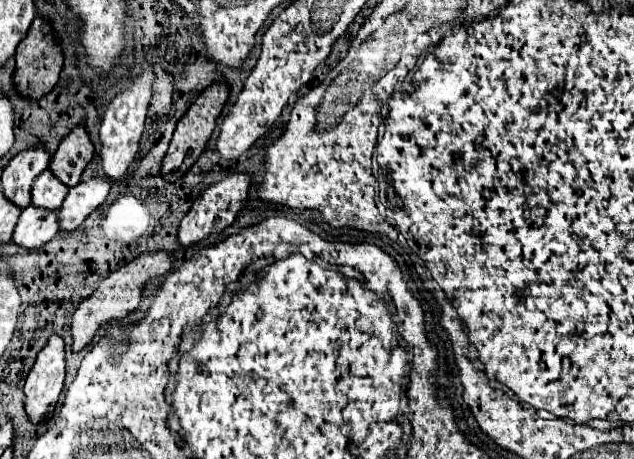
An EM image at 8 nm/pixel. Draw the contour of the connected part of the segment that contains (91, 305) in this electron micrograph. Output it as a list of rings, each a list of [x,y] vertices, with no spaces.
[[[160,251],[160,253],[146,253],[146,255],[140,255],[136,261],[120,267],[114,273],[110,273],[100,283],[100,287],[94,291],[94,295],[84,299],[76,307],[76,311],[74,311],[72,327],[70,327],[70,331],[72,331],[72,353],[78,353],[84,347],[88,347],[100,327],[106,327],[112,321],[124,319],[126,315],[136,311],[140,307],[140,299],[142,299],[144,287],[148,283],[154,283],[158,277],[164,277],[172,269],[172,263],[174,263],[174,255],[168,255],[164,251]]]

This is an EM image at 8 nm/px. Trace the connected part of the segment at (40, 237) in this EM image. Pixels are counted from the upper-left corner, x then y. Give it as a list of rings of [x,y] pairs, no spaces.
[[[26,207],[18,219],[12,241],[26,251],[42,249],[54,239],[58,231],[58,211],[38,211],[38,207]]]

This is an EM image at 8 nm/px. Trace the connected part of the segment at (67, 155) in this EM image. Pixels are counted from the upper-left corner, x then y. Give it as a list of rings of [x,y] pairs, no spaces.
[[[78,125],[58,147],[50,159],[50,171],[66,185],[74,187],[80,181],[80,175],[88,161],[94,155],[92,141],[82,125]]]

